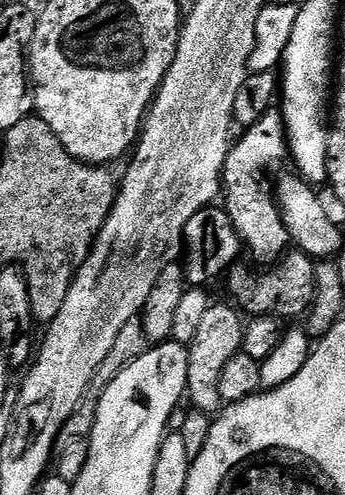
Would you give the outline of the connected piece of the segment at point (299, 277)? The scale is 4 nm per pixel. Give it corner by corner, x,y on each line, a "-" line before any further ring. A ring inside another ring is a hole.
293,249
280,260
279,265
270,266
260,275
252,266
241,267
234,265
227,272
229,279
229,291
233,294
232,302
246,316
276,315
282,321
297,321
300,317
308,316
310,307
313,306
313,292
317,290
315,285
315,273
317,272
314,260
304,252

